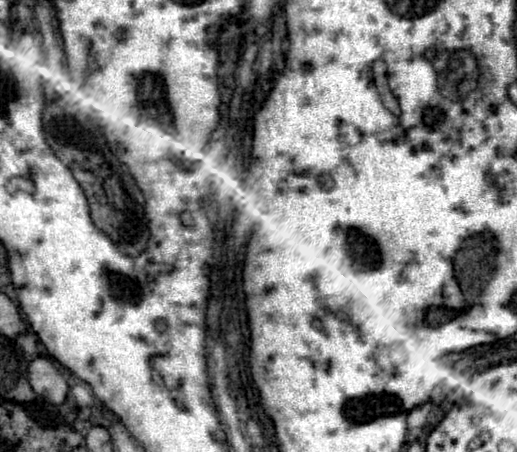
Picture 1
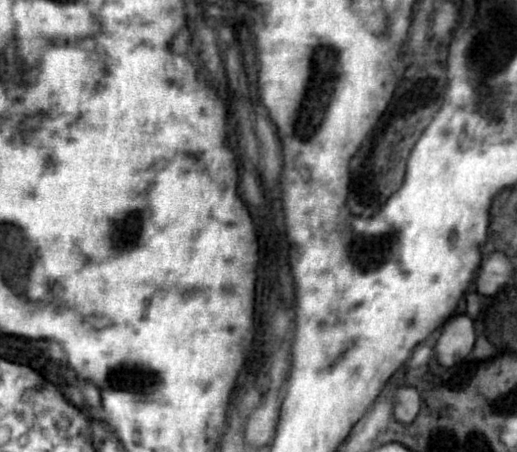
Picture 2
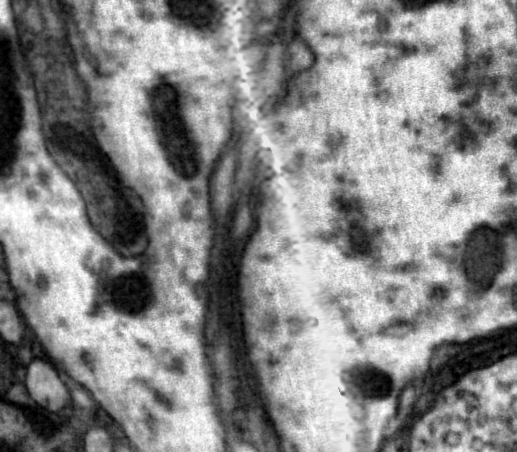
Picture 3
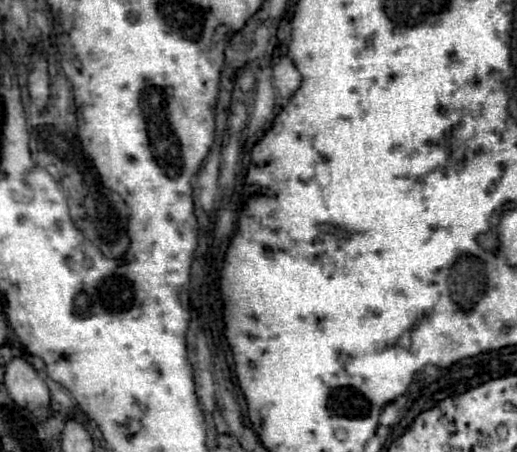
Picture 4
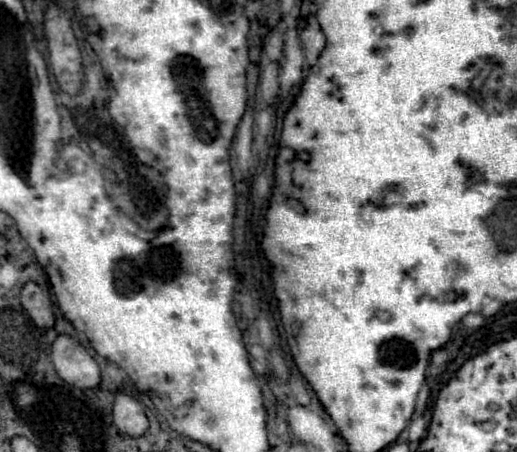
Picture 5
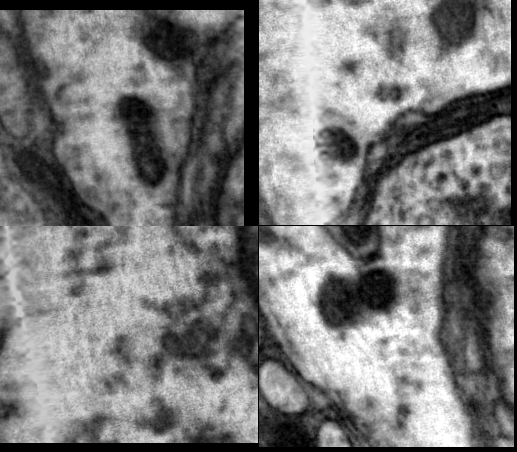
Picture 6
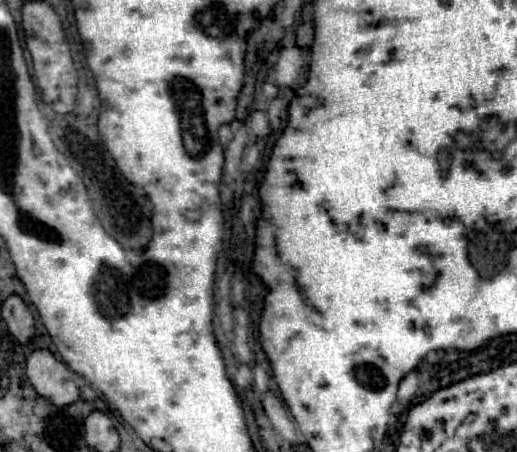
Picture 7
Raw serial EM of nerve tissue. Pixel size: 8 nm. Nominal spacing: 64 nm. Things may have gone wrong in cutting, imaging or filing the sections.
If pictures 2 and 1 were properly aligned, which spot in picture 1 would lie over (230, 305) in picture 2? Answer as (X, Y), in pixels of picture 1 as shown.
(272, 333)

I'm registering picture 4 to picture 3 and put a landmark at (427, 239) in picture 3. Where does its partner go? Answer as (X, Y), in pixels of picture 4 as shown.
(410, 264)

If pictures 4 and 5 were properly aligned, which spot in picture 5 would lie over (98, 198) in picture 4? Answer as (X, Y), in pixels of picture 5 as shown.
(132, 171)

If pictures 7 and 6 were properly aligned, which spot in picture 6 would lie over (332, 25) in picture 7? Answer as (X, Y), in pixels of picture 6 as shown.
(39, 234)

